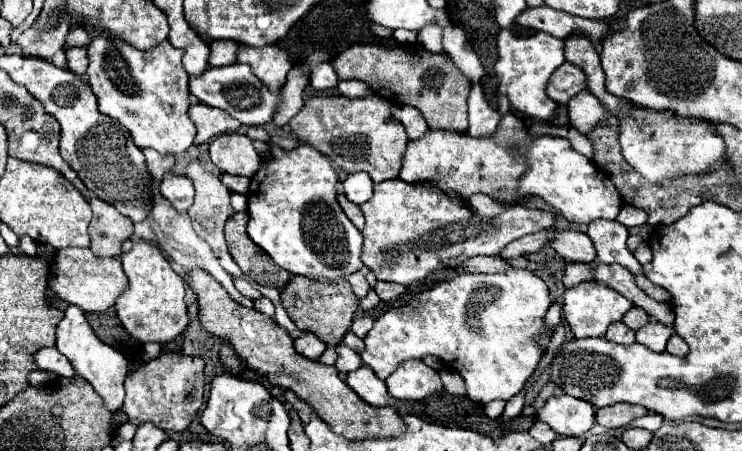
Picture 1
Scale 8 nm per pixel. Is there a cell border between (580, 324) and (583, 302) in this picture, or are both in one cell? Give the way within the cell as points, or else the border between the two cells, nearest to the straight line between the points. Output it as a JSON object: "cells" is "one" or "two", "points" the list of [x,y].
{"cells":"one","points":[[576,314]]}

